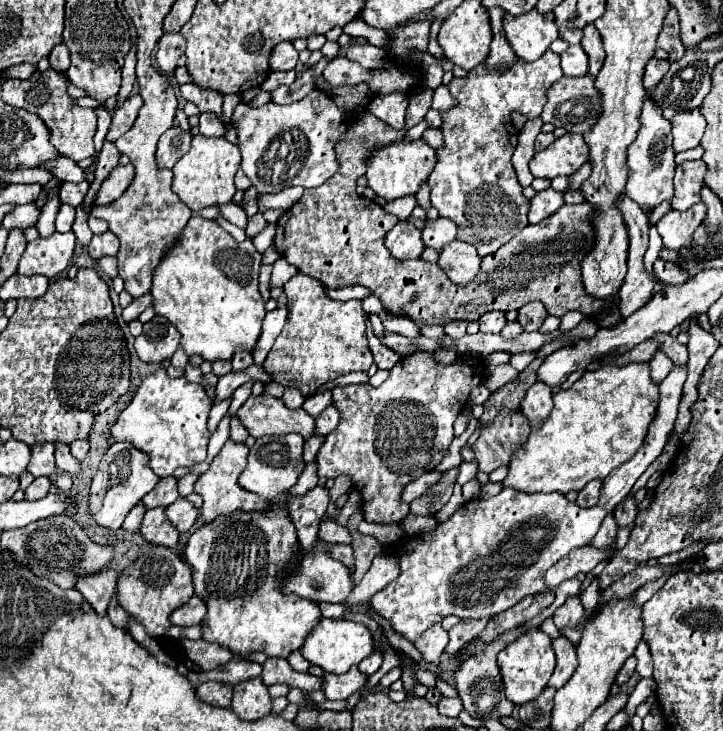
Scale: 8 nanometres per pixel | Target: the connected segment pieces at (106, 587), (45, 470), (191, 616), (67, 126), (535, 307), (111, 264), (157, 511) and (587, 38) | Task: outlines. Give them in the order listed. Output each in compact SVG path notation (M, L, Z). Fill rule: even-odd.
M101 569L93 575L83 575L75 583L75 589L101 617L107 615L107 605L109 599L115 595L115 587L117 587L117 573L113 569Z
M53 443L31 445L31 461L27 471L33 473L33 477L53 477L57 473Z
M193 595L183 607L179 607L179 609L175 609L171 613L169 621L171 621L171 625L177 625L177 627L199 625L203 621L203 617L205 617L205 611L207 611L205 603L197 595Z
M49 67L47 71L35 71L31 79L21 81L21 79L5 79L3 83L3 101L13 107L27 109L29 113L35 113L43 119L51 133L51 145L57 149L59 155L69 157L73 161L87 159L95 153L93 147L93 135L95 135L95 125L97 125L97 115L93 109L85 109L75 105L75 101L67 95L67 77L61 71L55 71Z
M537 301L527 303L525 307L519 309L519 323L523 325L525 331L535 331L535 329L539 329L539 327L543 325L545 317L547 317L547 311L545 311L545 307L543 307L541 303L537 303Z
M115 257L99 259L99 261L97 261L97 265L99 265L99 269L101 269L103 273L107 273L111 279L115 279L115 277L117 277L117 259L115 259Z
M155 507L145 513L141 535L149 543L157 543L165 547L169 545L173 549L179 543L179 531L169 523L169 519L165 519L165 507Z
M593 25L585 27L583 29L583 41L581 41L581 47L583 51L589 55L589 75L597 75L601 65L603 65L603 59L605 59L605 51L601 47L601 37L597 35L597 29Z

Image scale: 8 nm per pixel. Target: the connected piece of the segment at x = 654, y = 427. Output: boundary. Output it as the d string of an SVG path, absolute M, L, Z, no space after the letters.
M673 367L673 371L663 379L659 385L659 407L653 423L649 425L649 433L645 437L645 443L641 445L641 451L629 461L625 461L621 467L617 467L605 481L601 499L595 507L583 509L575 503L567 503L567 499L561 493L535 493L525 495L517 491L503 489L499 495L489 499L473 499L459 507L445 523L439 523L431 533L421 533L421 537L401 537L395 547L391 549L395 557L399 559L399 577L385 585L379 593L375 593L369 599L369 605L375 613L379 613L383 619L391 623L397 635L405 637L407 641L415 643L421 639L421 635L435 623L441 623L447 615L457 615L459 619L481 619L481 617L495 617L515 603L519 603L525 595L539 595L551 591L545 585L545 571L553 567L561 557L565 557L573 547L581 547L589 543L595 533L601 527L601 521L613 511L613 507L633 489L635 481L643 475L643 471L661 455L675 419L677 409L681 401L681 385L685 383L687 367Z

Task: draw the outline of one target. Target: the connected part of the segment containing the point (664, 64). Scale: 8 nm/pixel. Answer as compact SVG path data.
M651 59L647 63L647 69L645 69L645 89L651 91L653 87L657 87L657 83L663 79L663 75L669 71L669 61L659 61L659 59Z

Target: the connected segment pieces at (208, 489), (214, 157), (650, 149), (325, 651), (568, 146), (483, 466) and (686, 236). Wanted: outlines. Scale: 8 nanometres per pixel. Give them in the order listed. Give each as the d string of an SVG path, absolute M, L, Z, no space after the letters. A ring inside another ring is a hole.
M227 439L223 449L213 459L209 471L197 479L195 493L199 493L203 497L201 517L205 523L215 519L217 515L231 515L233 511L261 511L261 507L265 507L265 503L267 503L265 499L257 499L257 495L249 495L249 491L241 491L241 487L237 487L237 475L241 475L241 471L245 469L247 455L249 455L247 445Z
M195 135L191 149L175 163L173 167L173 193L191 209L199 211L211 205L225 205L231 203L235 195L235 183L233 177L239 169L241 163L241 153L239 147L229 143L223 137L205 137L205 135Z
M647 97L641 111L641 129L637 139L631 143L627 153L627 165L631 177L627 181L627 197L633 199L645 215L649 215L659 203L673 199L673 171L675 171L675 151L671 143L671 123L663 119L655 103Z
M321 619L321 623L315 625L305 637L301 653L311 665L319 665L323 671L341 675L349 671L351 665L359 665L373 653L373 639L369 639L369 631L365 631L359 623L349 623L345 619Z
M565 133L561 139L555 139L543 151L537 151L529 161L529 169L533 177L553 179L557 175L571 175L587 161L587 157L589 157L589 149L585 147L583 135ZM547 173L551 175L547 177Z
M501 409L497 419L481 429L479 439L473 445L479 471L491 473L501 465L509 465L511 453L529 437L529 421L521 411Z
M697 203L689 207L687 211L675 211L671 209L657 221L657 231L663 239L663 245L669 249L681 249L685 243L689 243L693 231L697 225L701 225L705 219L705 203Z

